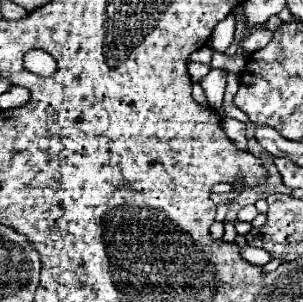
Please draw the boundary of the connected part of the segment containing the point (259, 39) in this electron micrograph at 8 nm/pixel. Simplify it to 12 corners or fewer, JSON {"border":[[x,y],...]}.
{"border":[[254,30],[242,40],[248,56],[272,40],[270,30]]}

